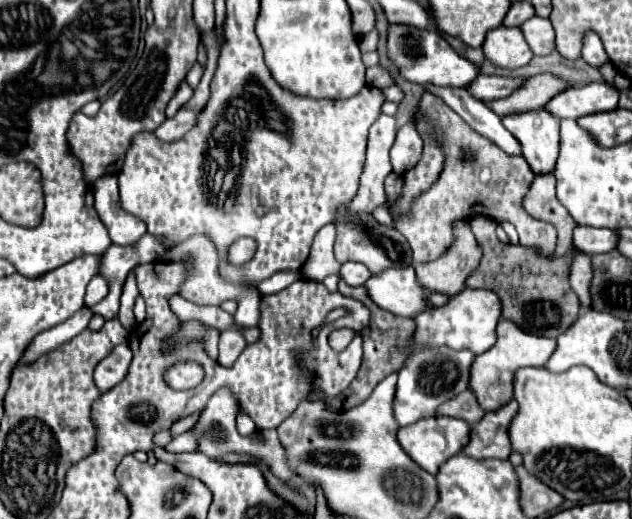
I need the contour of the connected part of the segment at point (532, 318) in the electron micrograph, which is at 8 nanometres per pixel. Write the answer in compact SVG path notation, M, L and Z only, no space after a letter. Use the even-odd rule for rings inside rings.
M474 216L474 236L484 254L480 266L466 278L466 286L496 292L502 302L504 320L518 324L528 334L556 340L580 312L580 300L568 284L568 264L564 264L564 260L542 258L532 248L502 244L494 230L494 220Z

